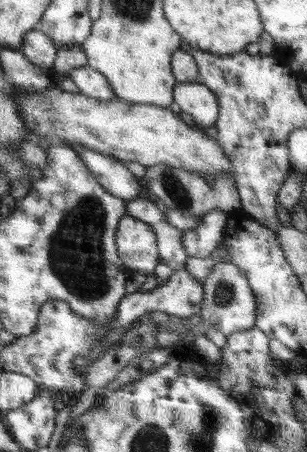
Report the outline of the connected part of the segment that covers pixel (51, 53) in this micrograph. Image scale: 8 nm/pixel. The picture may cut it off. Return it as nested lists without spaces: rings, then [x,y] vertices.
[[[34,29],[24,36],[20,50],[34,66],[46,72],[53,67],[59,48],[50,36]]]

